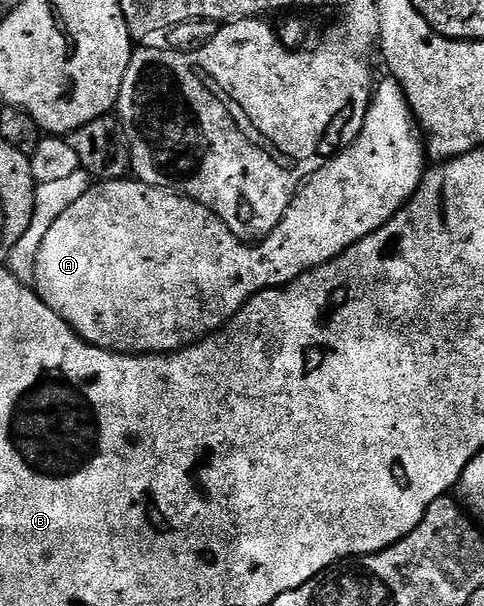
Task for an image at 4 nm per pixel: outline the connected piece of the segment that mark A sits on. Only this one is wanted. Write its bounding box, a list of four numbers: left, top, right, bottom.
[33,75,428,353]

